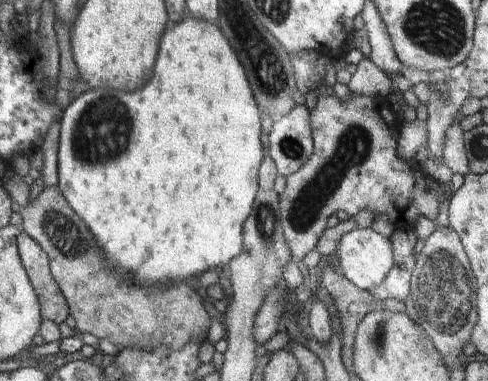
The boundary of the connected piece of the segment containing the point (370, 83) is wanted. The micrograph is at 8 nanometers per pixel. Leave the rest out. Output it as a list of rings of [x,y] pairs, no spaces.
[[[366,38],[361,43],[362,54],[365,56],[357,64],[356,72],[351,74],[350,82],[347,84],[352,93],[364,95],[367,97],[373,97],[376,95],[382,95],[384,98],[393,92],[394,84],[382,72],[369,57],[371,55],[371,46]]]

